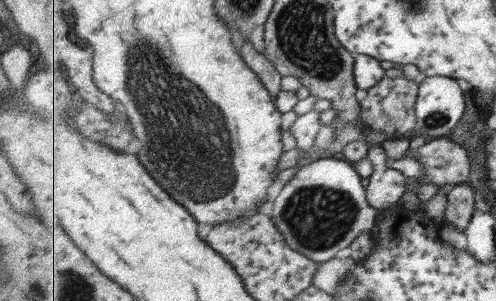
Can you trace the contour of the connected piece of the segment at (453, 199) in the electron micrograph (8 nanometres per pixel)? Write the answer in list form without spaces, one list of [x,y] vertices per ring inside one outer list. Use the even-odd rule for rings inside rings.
[[[461,183],[447,193],[444,224],[451,223],[455,228],[462,230],[473,219],[473,212],[475,212],[475,190],[469,183]]]

